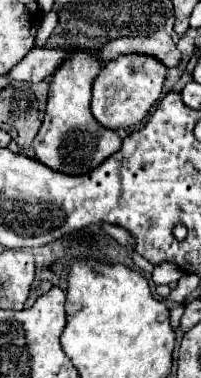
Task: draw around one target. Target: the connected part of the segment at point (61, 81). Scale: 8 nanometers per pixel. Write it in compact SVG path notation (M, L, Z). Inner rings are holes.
M70 58L70 62L66 62L66 66L62 66L62 70L54 74L54 78L50 78L46 116L38 138L34 140L34 150L38 162L56 172L70 176L88 174L122 146L122 138L114 130L98 124L90 112L92 82L98 76L100 68L102 66L98 66L94 58Z

